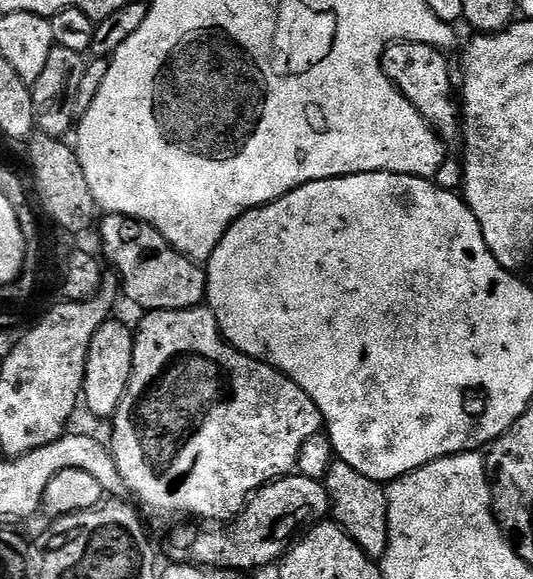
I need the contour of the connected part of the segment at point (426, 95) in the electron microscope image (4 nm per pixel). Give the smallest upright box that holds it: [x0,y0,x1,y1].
[382,42,460,140]

